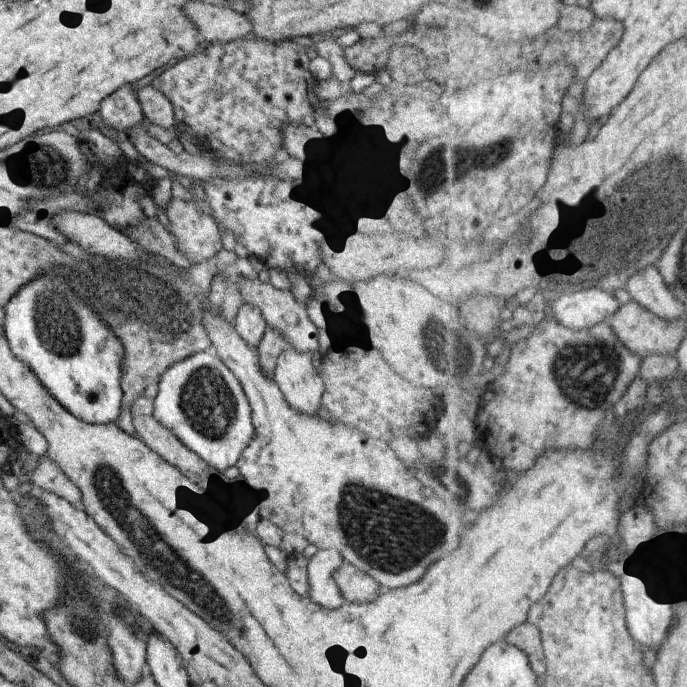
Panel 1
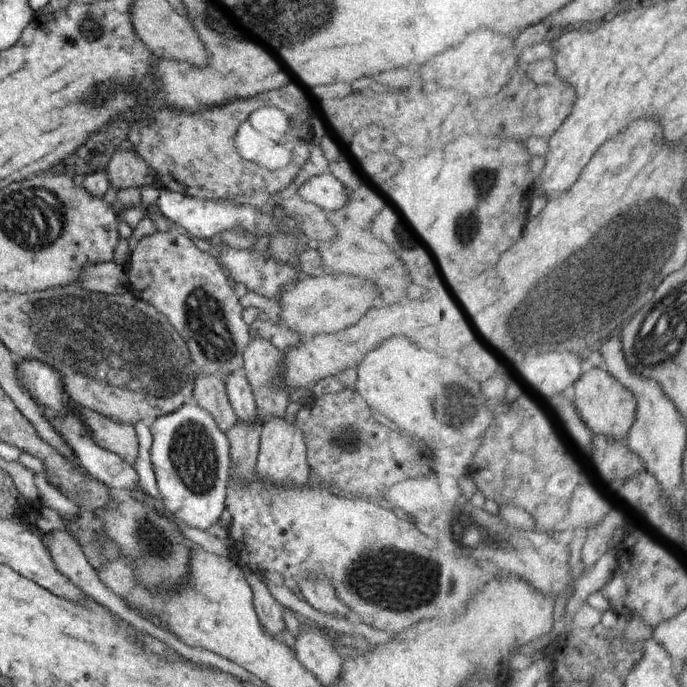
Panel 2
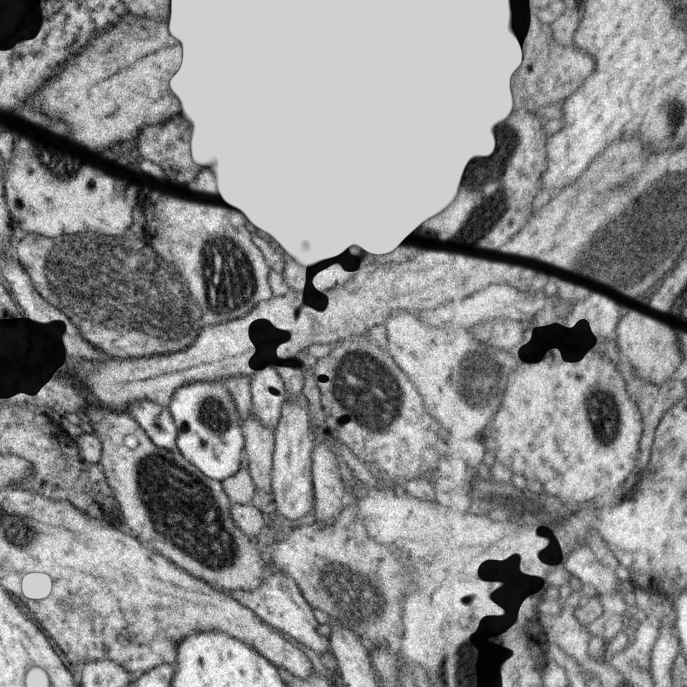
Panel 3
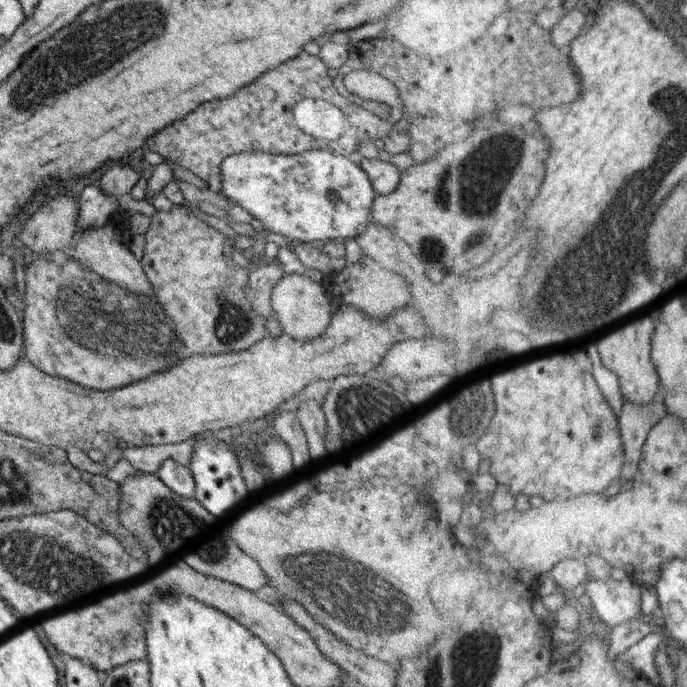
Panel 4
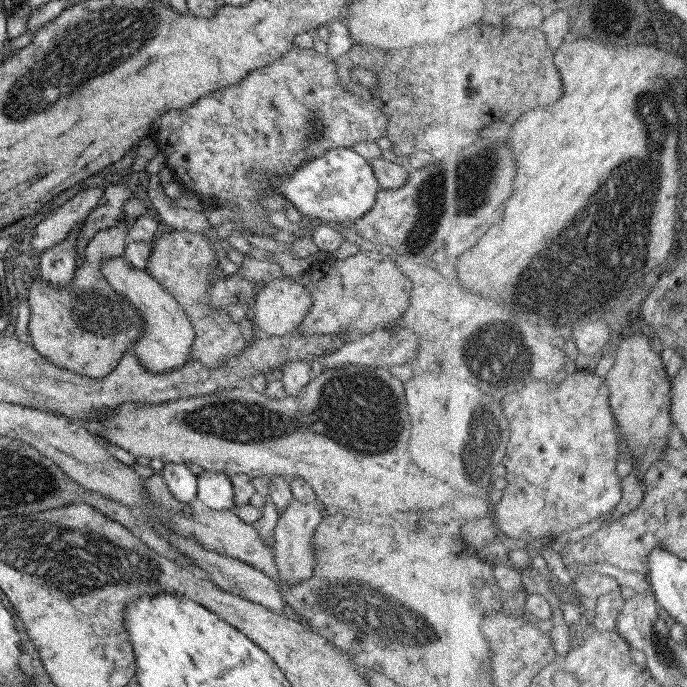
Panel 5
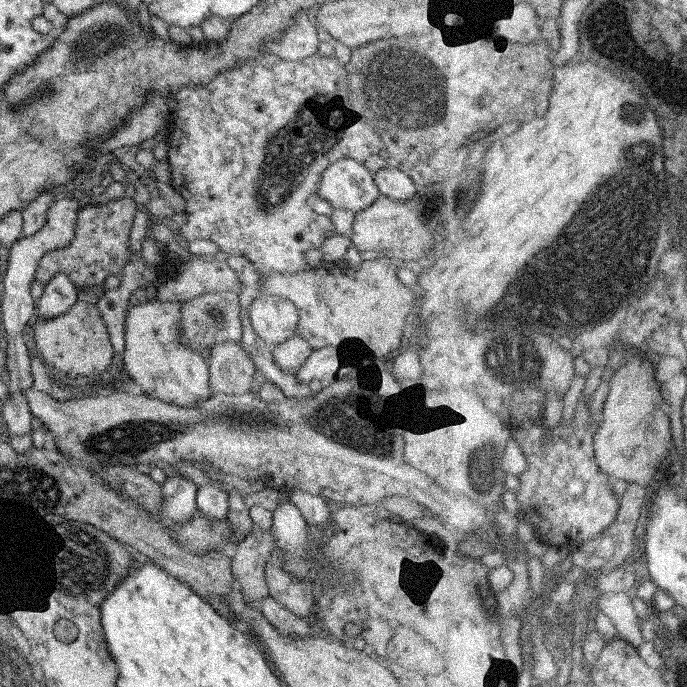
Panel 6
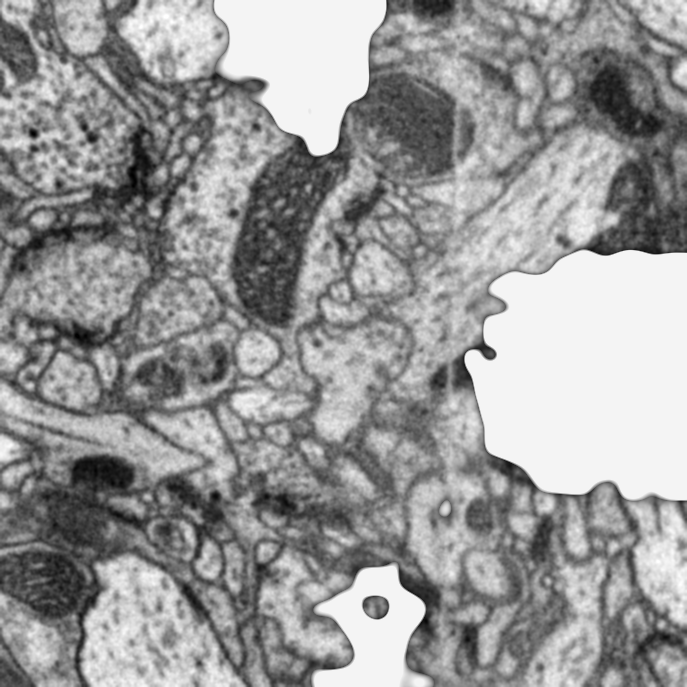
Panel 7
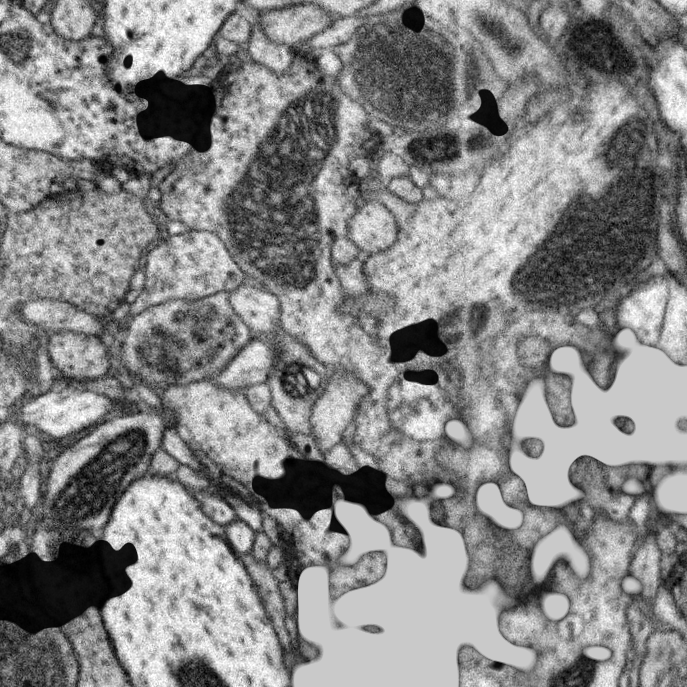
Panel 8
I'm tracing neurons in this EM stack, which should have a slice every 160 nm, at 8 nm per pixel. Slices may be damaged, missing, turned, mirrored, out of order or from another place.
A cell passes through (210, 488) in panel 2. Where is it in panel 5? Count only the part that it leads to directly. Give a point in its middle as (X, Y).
(213, 490)

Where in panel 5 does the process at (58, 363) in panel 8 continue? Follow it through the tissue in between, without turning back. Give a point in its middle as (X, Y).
(85, 328)

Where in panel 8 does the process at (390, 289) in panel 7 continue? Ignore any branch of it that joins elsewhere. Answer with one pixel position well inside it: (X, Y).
(372, 229)

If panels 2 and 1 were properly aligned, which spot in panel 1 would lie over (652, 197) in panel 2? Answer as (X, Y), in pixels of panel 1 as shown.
(681, 147)

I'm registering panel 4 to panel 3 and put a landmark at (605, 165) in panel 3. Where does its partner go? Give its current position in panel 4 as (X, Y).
(615, 165)

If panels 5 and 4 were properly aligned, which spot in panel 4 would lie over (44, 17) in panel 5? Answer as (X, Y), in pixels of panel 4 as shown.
(45, 18)

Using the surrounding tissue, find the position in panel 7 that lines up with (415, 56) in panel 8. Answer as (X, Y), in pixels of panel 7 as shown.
(412, 112)

